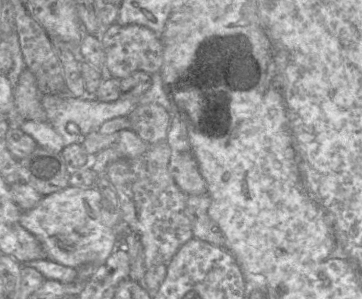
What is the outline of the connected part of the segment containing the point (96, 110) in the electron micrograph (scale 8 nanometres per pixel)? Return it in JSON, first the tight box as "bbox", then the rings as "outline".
{"bbox":[19,72,172,153],"outline":[[[160,72],[151,76],[150,88],[141,96],[122,93],[114,102],[101,102],[95,96],[75,98],[70,94],[42,94],[41,104],[46,112],[46,122],[21,121],[19,128],[30,135],[38,146],[60,153],[70,144],[81,143],[82,140],[97,130],[104,122],[118,117],[127,117],[141,104],[155,103],[172,113],[172,104],[167,90],[164,87]]]}

